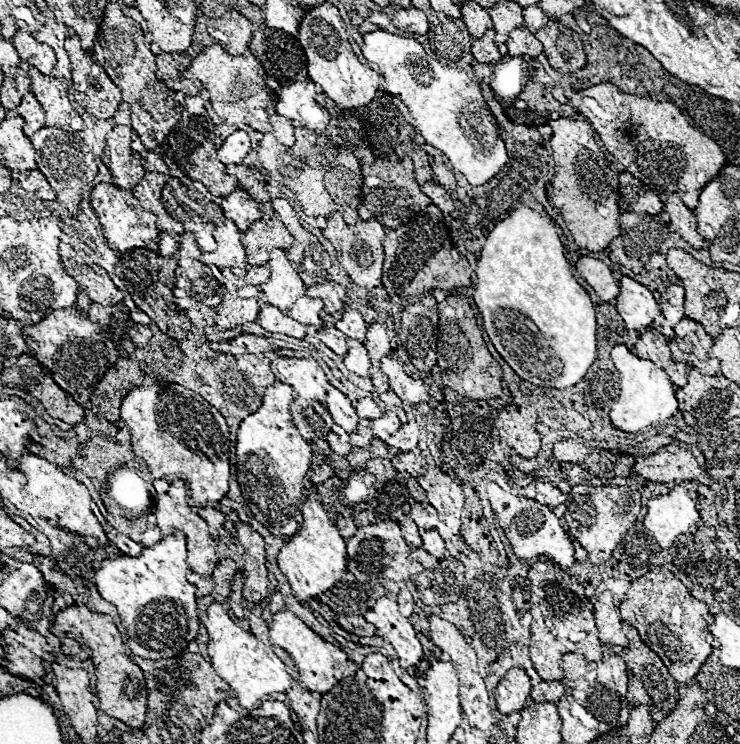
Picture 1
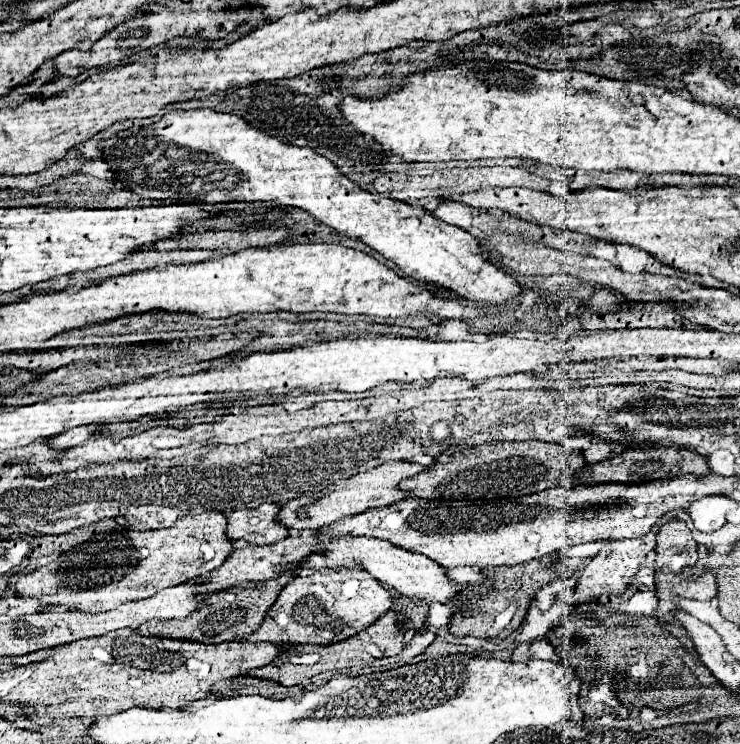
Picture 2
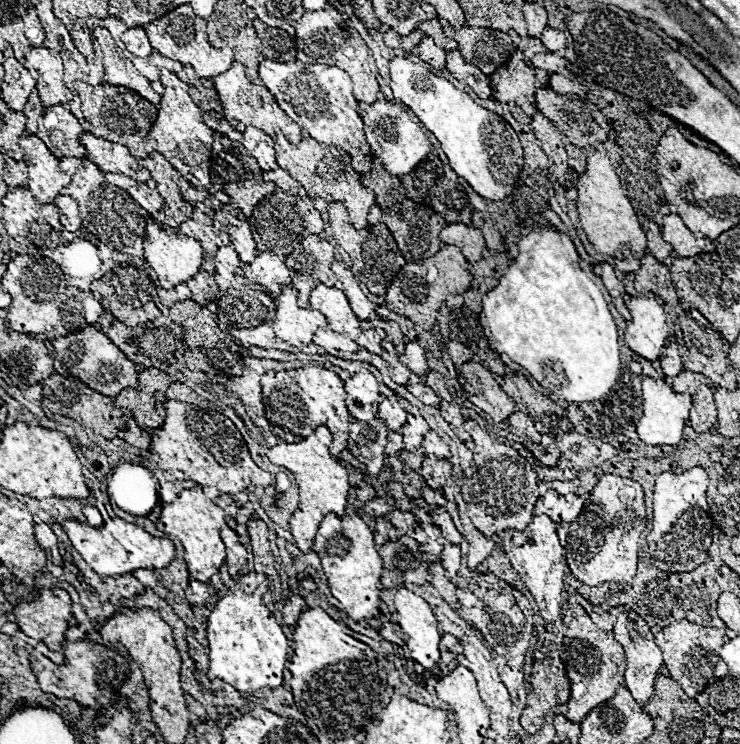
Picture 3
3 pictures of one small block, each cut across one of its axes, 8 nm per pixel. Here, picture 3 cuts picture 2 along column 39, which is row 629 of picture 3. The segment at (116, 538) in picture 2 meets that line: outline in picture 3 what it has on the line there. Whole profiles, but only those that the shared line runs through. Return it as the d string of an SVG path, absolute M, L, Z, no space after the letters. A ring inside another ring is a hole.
M576 604L574 618L564 634L560 658L564 660L564 666L570 678L570 690L572 690L572 700L568 702L566 718L580 724L586 718L588 710L596 708L600 702L606 702L608 698L614 698L616 688L624 682L626 656L624 656L622 646L614 640L614 636L598 630L592 624L586 610Z

